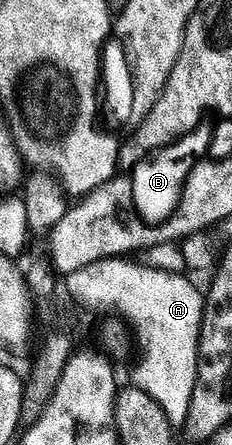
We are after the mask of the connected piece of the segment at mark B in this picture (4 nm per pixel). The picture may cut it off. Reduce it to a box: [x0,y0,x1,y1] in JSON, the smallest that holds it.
[131,122,213,225]

